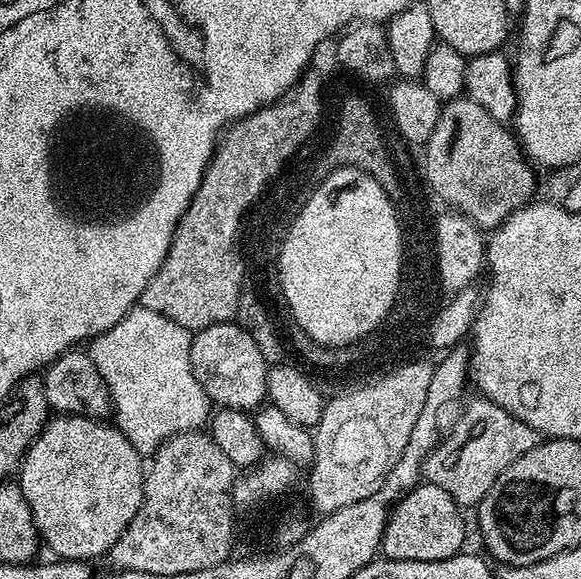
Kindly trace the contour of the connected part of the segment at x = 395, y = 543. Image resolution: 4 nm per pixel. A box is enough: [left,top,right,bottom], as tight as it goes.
[380,481,464,562]

